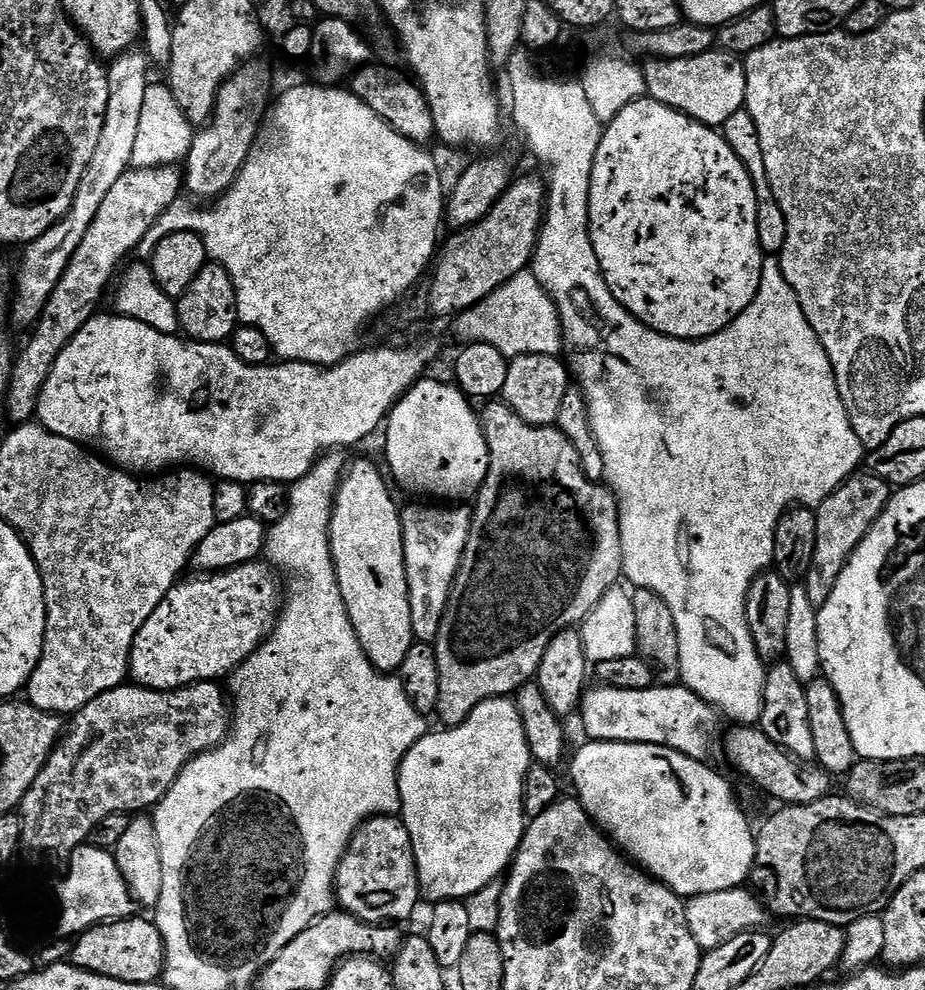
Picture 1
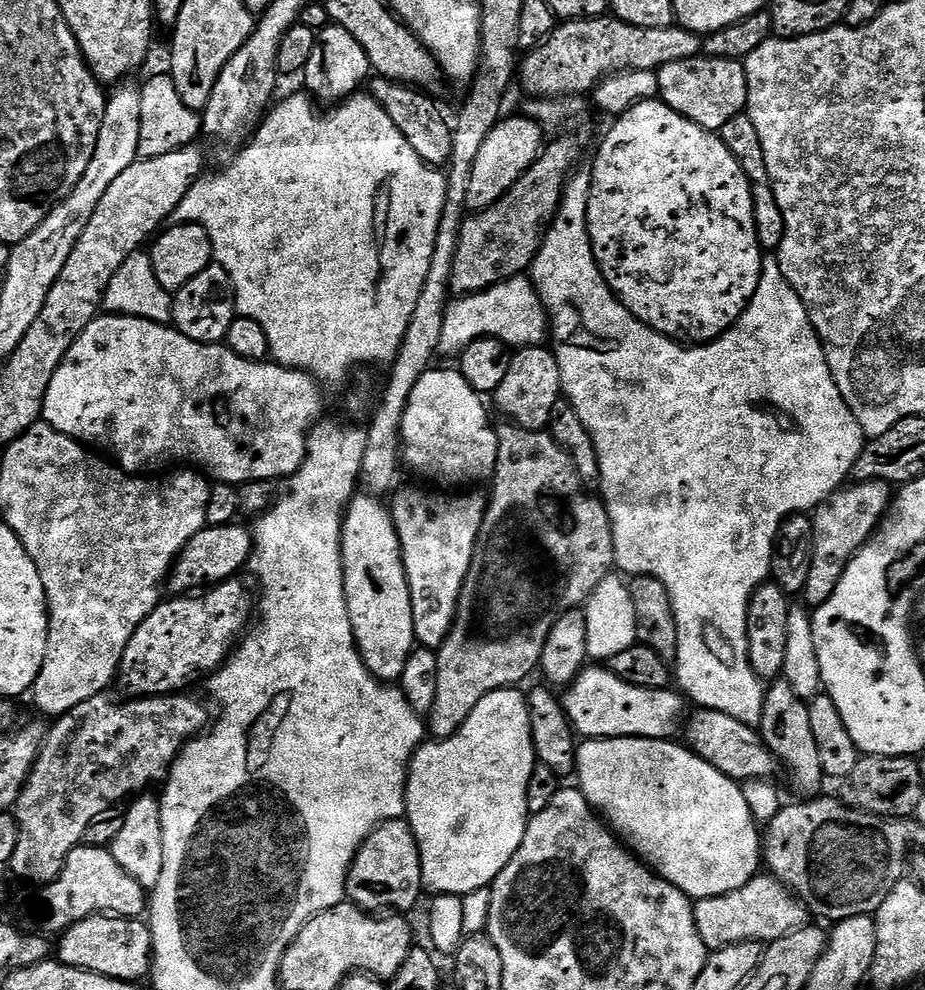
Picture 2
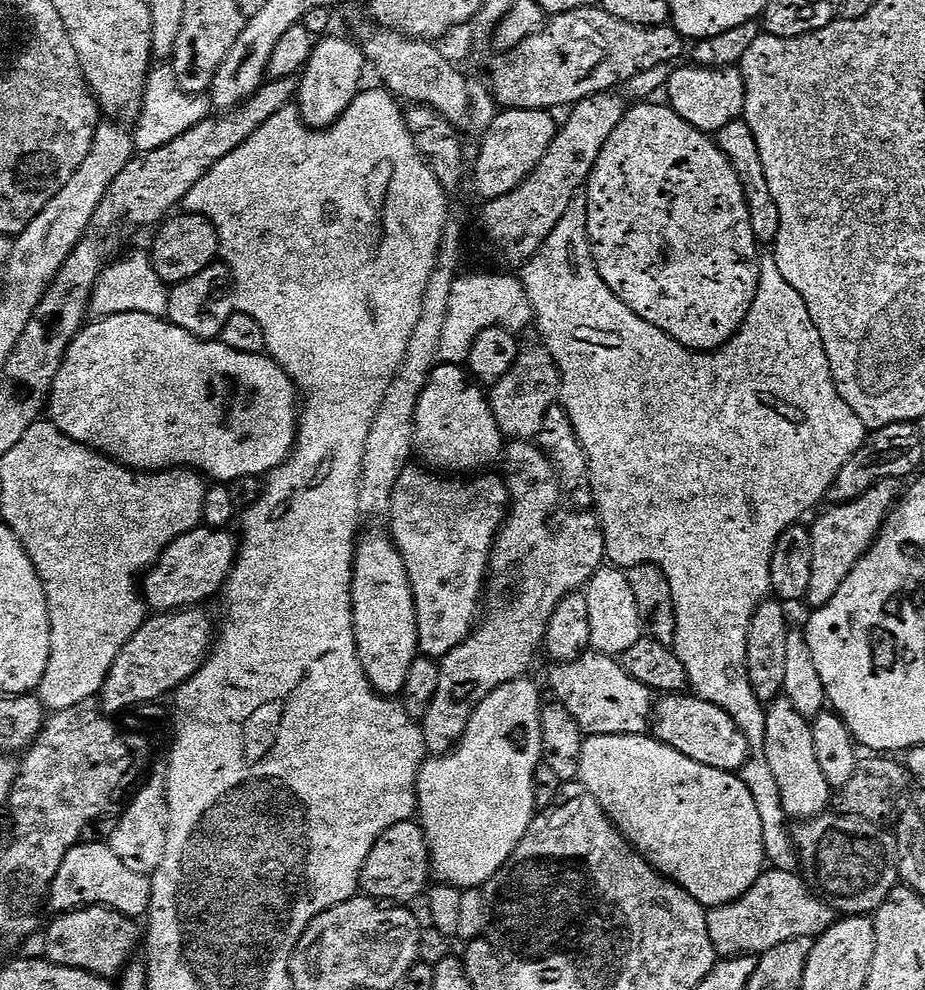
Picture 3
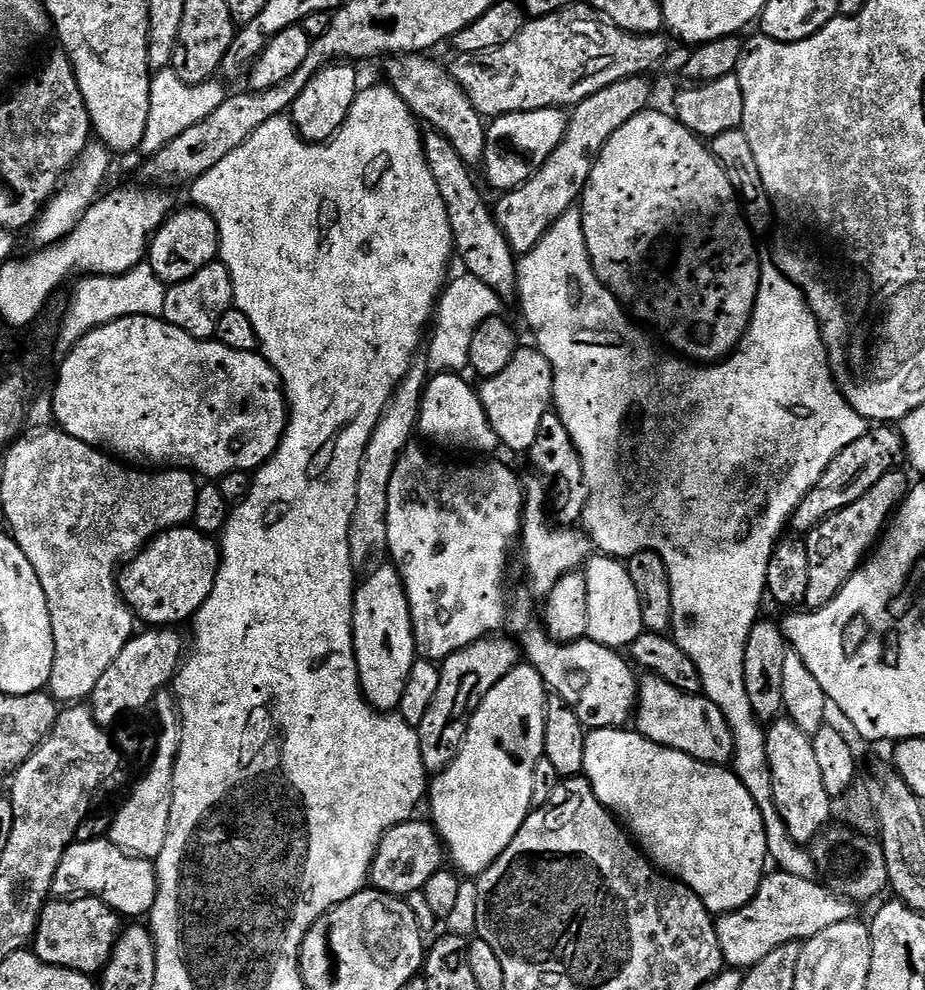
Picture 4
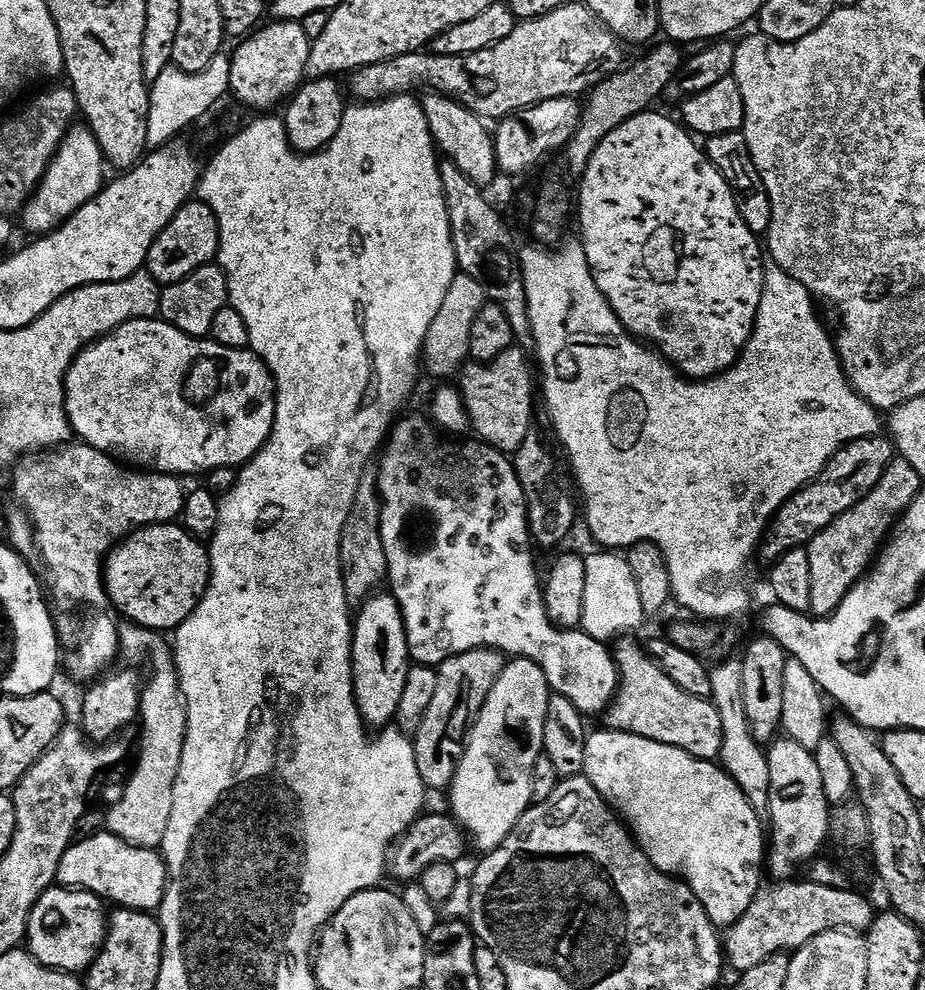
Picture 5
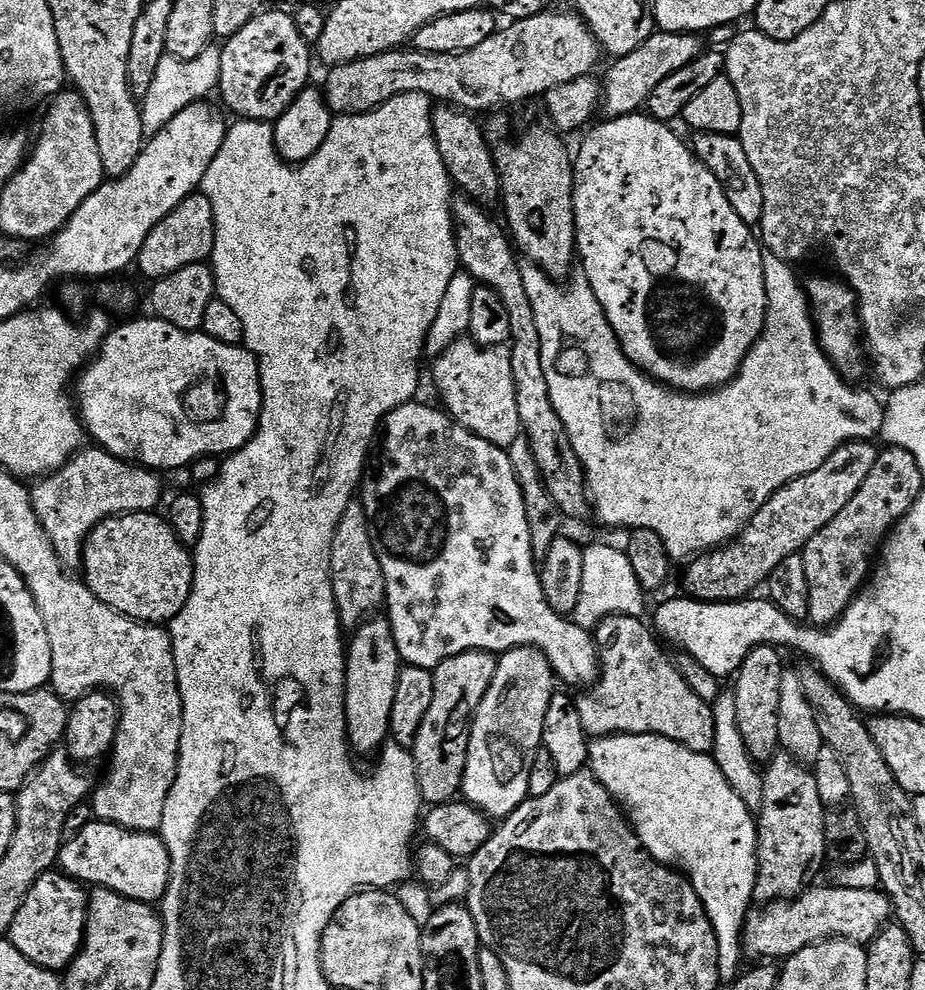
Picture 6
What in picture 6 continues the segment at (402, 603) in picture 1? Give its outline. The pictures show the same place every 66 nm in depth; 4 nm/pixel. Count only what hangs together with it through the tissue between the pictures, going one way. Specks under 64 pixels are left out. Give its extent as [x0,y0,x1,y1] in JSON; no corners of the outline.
[344,618,402,756]

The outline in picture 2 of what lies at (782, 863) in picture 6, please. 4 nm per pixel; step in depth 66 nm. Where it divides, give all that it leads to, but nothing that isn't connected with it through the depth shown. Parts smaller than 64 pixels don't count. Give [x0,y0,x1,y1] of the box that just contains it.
[758,679,826,794]

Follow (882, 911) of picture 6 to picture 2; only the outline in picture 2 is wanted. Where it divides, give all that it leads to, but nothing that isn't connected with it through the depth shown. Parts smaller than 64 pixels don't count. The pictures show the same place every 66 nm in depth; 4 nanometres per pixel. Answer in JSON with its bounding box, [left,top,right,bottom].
[694,874,810,950]

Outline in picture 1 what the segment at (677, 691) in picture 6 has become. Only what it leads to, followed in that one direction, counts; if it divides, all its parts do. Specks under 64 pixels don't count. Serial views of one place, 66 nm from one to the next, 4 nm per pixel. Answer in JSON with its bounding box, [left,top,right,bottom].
[728,726,833,805]

